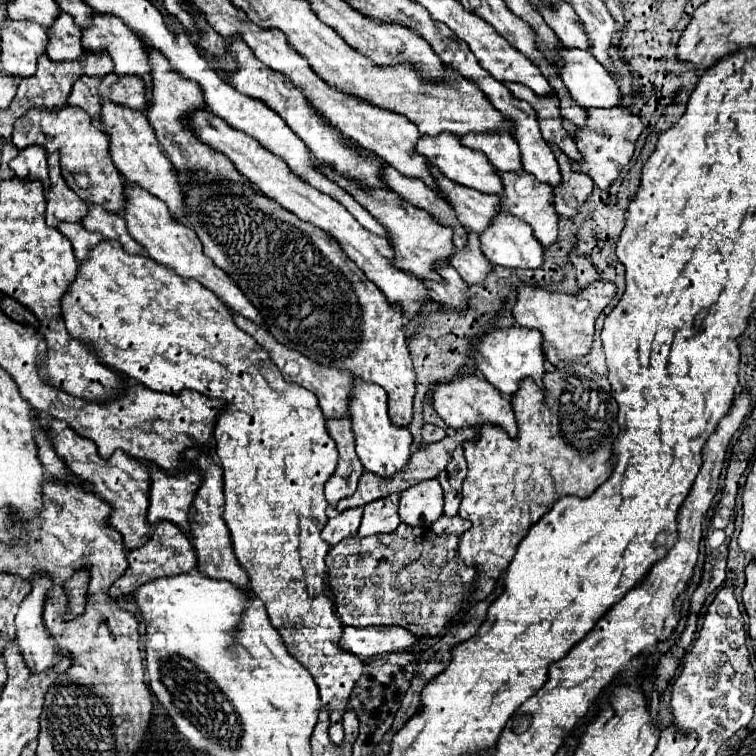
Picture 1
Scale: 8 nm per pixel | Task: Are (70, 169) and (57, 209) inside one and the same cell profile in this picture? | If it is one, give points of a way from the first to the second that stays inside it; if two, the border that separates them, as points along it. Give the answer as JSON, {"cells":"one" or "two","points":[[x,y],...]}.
{"cells":"two","points":[[47,155],[54,152],[59,154],[61,173],[64,180],[82,199],[82,202],[89,207]]}

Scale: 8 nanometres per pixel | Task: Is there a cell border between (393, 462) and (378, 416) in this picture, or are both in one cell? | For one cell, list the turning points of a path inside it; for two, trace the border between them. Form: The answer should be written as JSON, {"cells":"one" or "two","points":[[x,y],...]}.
{"cells":"one","points":[[379,440]]}

